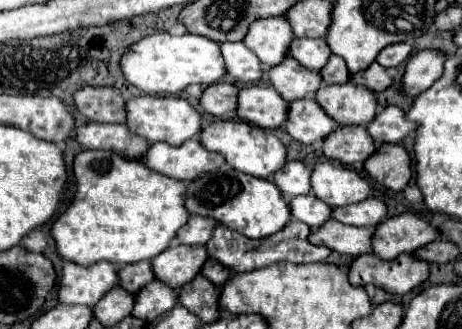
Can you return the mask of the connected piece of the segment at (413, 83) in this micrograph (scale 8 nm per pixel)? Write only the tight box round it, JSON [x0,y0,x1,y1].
[399,51,445,97]

